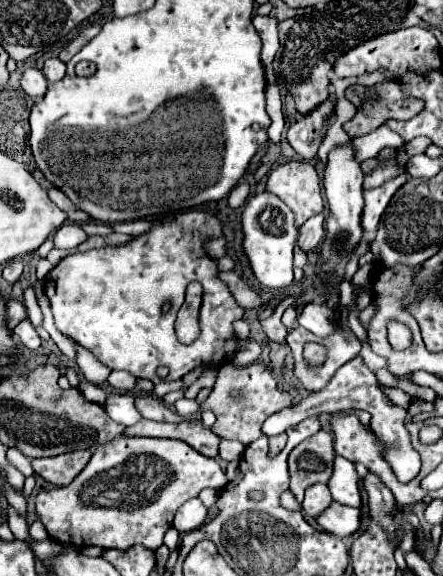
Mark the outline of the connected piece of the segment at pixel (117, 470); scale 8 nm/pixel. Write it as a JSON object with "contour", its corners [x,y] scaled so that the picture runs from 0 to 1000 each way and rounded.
{"contour":[[[264,759],[210,786],[196,811],[151,845],[93,852],[79,863],[84,901],[115,936],[169,950],[242,950],[287,957],[296,946],[354,953],[386,915],[395,887],[467,845],[512,839],[494,804],[458,793],[400,762]]]}

